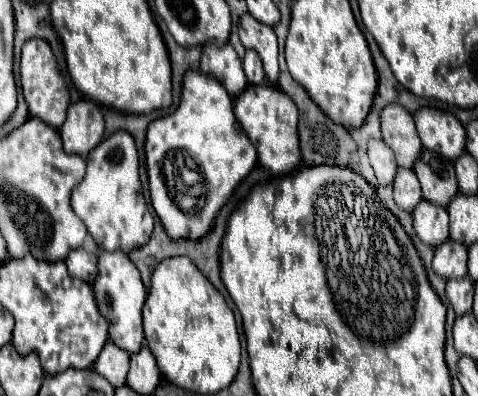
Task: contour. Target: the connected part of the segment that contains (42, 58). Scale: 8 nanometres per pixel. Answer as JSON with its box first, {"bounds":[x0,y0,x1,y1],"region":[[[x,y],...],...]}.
{"bounds":[20,38,70,130],"region":[[[32,38],[24,44],[22,48],[22,60],[20,60],[20,80],[22,80],[22,90],[24,98],[30,108],[30,116],[38,116],[46,124],[54,126],[56,130],[62,126],[66,120],[66,110],[70,104],[70,94],[66,88],[66,82],[58,70],[56,58],[52,54],[52,48],[46,40],[42,38]]]}

